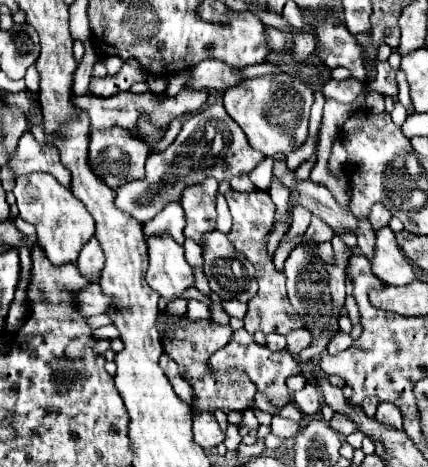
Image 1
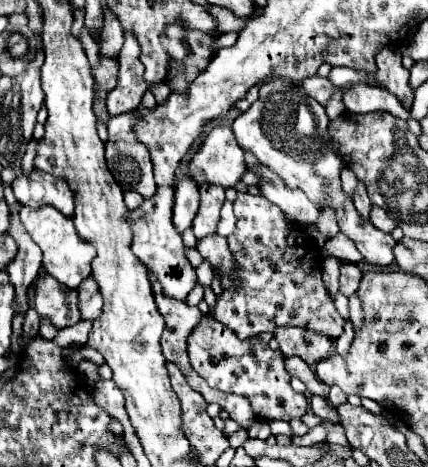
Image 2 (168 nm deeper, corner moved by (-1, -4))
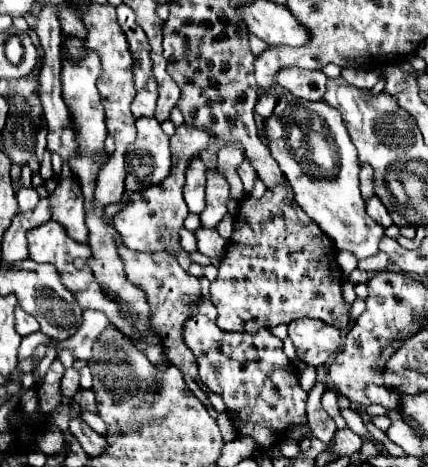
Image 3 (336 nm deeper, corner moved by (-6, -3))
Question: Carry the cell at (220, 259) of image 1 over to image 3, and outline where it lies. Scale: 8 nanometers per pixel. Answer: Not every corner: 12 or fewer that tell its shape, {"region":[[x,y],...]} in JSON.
{"region":[[217,229],[195,231],[199,253],[223,259],[227,241]]}

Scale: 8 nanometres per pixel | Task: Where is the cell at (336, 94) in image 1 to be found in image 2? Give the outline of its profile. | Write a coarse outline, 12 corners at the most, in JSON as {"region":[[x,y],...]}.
{"region":[[310,76],[302,82],[306,94],[322,106],[336,86],[328,78]]}

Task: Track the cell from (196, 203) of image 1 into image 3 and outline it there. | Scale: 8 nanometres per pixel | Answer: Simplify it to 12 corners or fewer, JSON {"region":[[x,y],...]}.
{"region":[[207,171],[201,225],[215,227],[227,213],[225,175]]}

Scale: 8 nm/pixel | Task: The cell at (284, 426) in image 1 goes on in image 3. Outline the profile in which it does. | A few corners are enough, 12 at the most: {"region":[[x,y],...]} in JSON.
{"region":[[325,387],[309,391],[307,417],[313,435],[325,445],[337,427],[321,407]]}

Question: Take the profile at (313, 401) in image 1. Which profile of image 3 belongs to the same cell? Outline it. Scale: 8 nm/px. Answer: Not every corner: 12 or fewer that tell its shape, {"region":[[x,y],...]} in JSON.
{"region":[[325,391],[321,405],[333,417],[337,429],[345,427],[339,413],[337,393]]}

